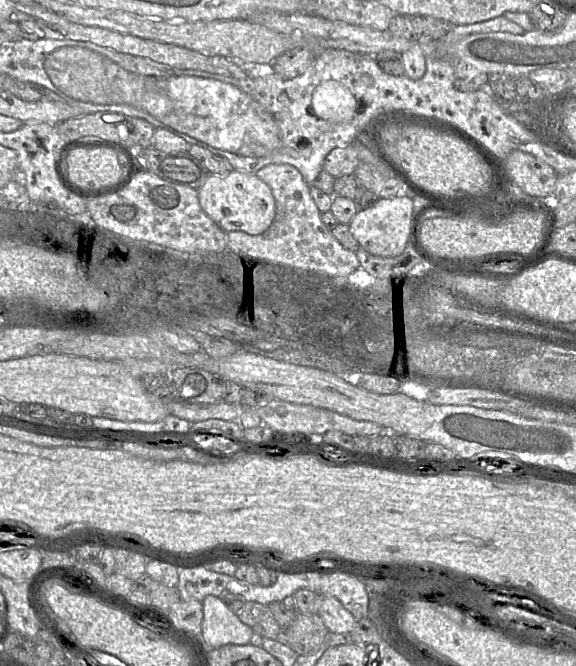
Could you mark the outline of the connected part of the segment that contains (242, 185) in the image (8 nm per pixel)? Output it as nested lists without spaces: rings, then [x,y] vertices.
[[[230,170],[226,174],[208,175],[198,188],[198,197],[202,210],[226,233],[262,234],[275,218],[276,203],[272,191],[255,174]]]

